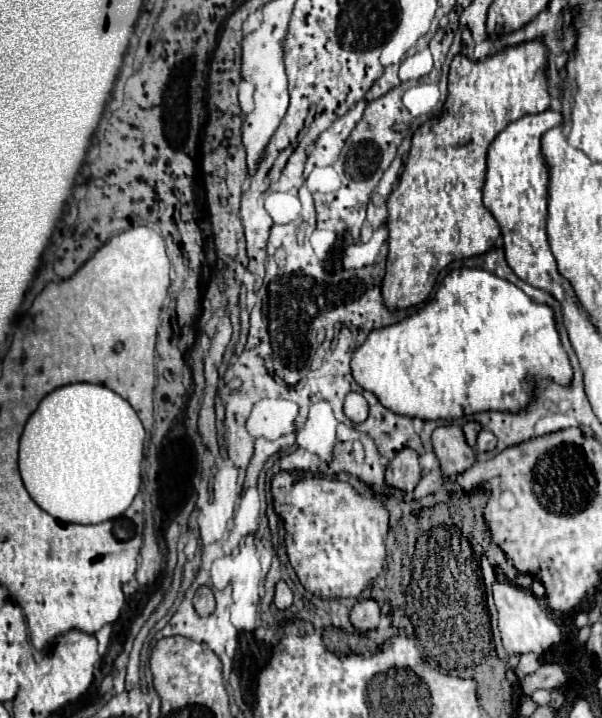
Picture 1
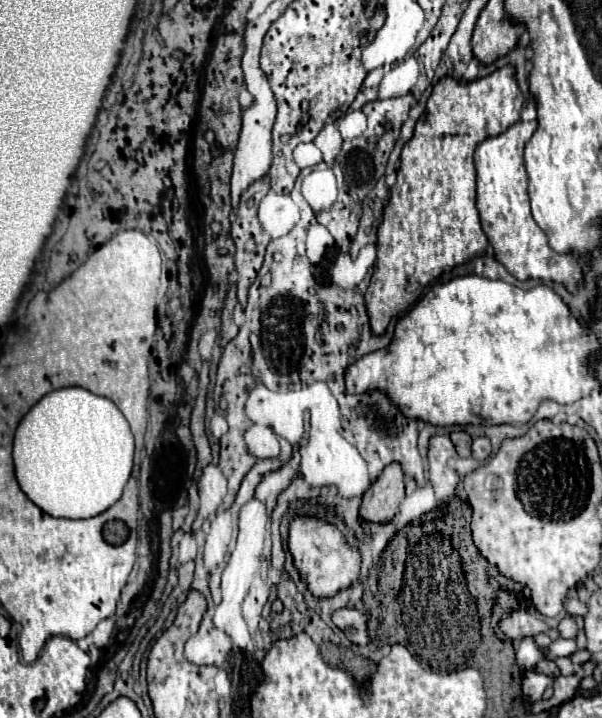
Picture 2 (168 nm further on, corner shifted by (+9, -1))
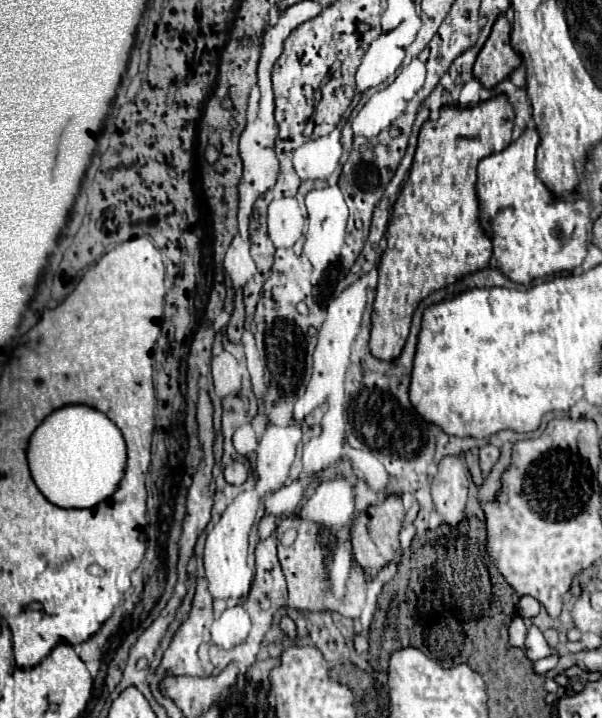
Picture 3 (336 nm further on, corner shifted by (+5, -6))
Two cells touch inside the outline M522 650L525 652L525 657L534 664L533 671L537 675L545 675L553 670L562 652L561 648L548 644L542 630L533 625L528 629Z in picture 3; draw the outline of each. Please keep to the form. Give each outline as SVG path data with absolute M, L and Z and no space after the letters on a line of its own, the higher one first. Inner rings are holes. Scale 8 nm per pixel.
M530 626L528 634L524 642L523 649L525 657L527 657L532 663L547 656L553 656L553 654L561 653L562 650L559 647L553 647L545 641L542 630L539 630L537 626Z
M561 653L553 654L553 656L547 656L547 658L542 658L541 660L537 660L534 662L534 673L537 675L545 675L548 671L553 670L555 666L557 666L557 662L559 661L559 657Z

